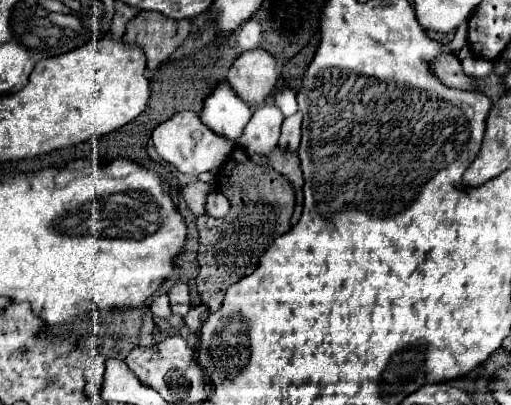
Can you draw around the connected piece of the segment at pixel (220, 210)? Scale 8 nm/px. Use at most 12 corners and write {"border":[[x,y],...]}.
{"border":[[221,191],[207,195],[207,215],[229,213],[227,197]]}

